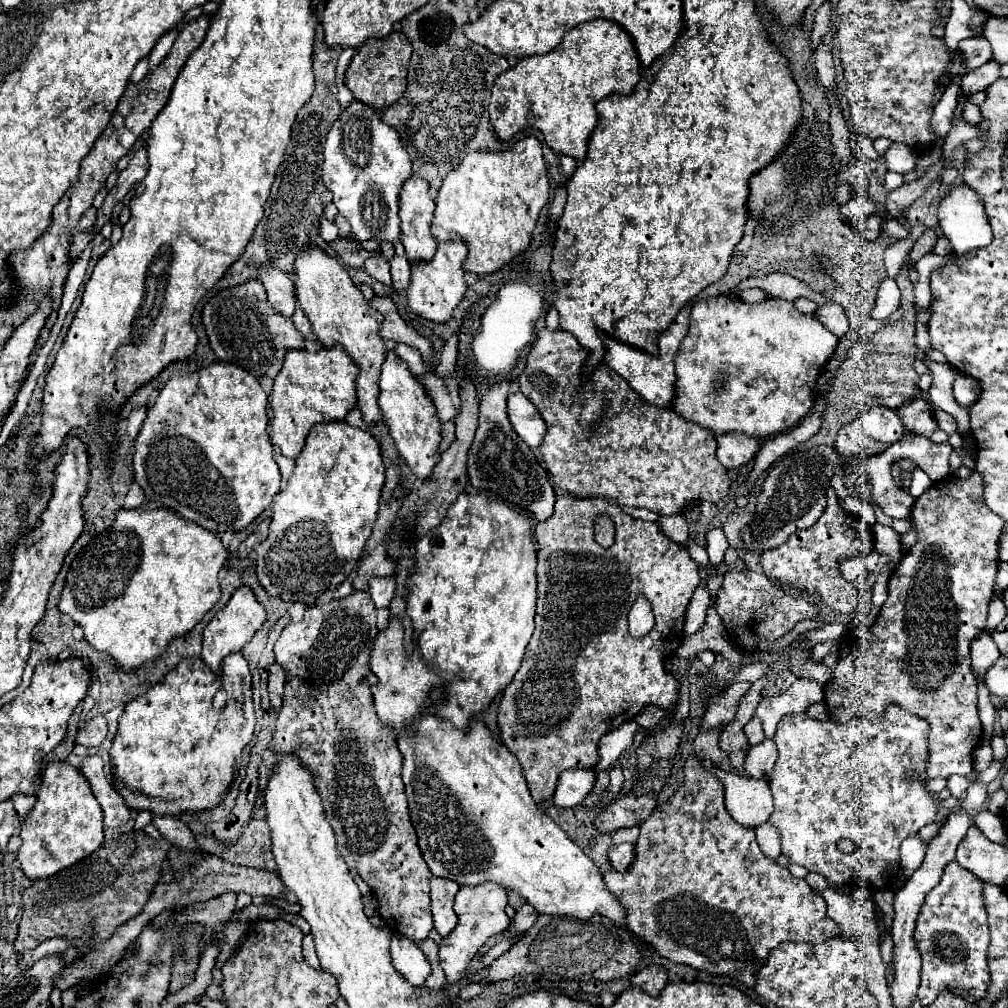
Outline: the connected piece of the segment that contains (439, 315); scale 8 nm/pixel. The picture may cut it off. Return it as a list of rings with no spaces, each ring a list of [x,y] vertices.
[[[462,240],[440,242],[430,262],[412,264],[412,278],[406,292],[408,292],[408,306],[416,316],[430,322],[440,322],[440,324],[452,318],[452,310],[460,304],[468,288],[464,280],[464,270],[462,270],[466,256],[468,256],[468,250],[466,250],[466,244],[462,244]]]

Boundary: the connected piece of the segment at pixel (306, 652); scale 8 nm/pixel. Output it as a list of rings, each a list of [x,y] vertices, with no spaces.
[[[352,592],[350,596],[342,598],[342,600],[332,600],[328,604],[322,604],[322,606],[312,606],[306,610],[304,618],[300,622],[290,622],[276,646],[274,646],[274,654],[276,654],[276,662],[280,662],[284,666],[284,670],[288,672],[288,678],[286,678],[286,692],[284,692],[284,704],[278,712],[278,720],[276,720],[276,730],[274,730],[274,736],[272,736],[272,742],[270,742],[270,756],[262,758],[262,762],[258,764],[258,790],[264,792],[266,790],[266,784],[274,772],[274,766],[280,758],[280,754],[296,754],[300,756],[300,762],[302,766],[306,766],[306,770],[314,776],[314,786],[318,788],[320,796],[322,796],[322,804],[324,804],[324,814],[326,814],[326,820],[330,822],[330,826],[334,828],[334,834],[336,834],[336,844],[338,844],[338,850],[342,854],[342,858],[346,860],[346,864],[350,868],[356,868],[358,874],[362,876],[362,880],[370,886],[372,894],[376,896],[378,904],[380,904],[380,914],[382,918],[388,922],[388,926],[392,926],[396,932],[412,938],[412,940],[424,940],[428,936],[428,932],[432,930],[432,914],[430,914],[430,870],[420,854],[420,848],[418,848],[418,840],[416,840],[416,832],[414,832],[414,826],[410,822],[410,816],[408,816],[408,802],[406,802],[406,794],[404,794],[404,784],[402,784],[402,778],[400,778],[400,772],[402,772],[402,754],[398,752],[398,746],[396,746],[396,740],[394,740],[394,732],[390,728],[384,728],[380,722],[378,722],[378,716],[374,714],[374,704],[372,704],[372,692],[370,692],[370,684],[368,684],[368,678],[370,678],[370,668],[368,668],[368,660],[370,660],[370,648],[372,648],[372,642],[378,634],[378,626],[376,626],[376,606],[370,598],[368,592]]]

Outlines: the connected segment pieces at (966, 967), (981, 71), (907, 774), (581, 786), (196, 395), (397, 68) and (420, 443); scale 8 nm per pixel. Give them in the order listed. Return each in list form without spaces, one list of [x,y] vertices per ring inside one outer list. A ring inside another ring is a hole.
[[[950,862],[938,886],[926,894],[916,920],[916,940],[922,956],[922,980],[918,988],[922,1006],[930,1006],[944,990],[964,996],[970,1002],[986,998],[986,988],[990,988],[990,970],[986,964],[990,934],[982,904],[982,880],[966,872],[958,862]]]
[[[990,60],[986,62],[984,66],[972,70],[970,74],[966,74],[962,78],[962,104],[966,102],[966,98],[972,94],[972,92],[978,92],[978,90],[986,90],[994,80],[1000,78],[1000,64],[996,60]]]
[[[886,706],[882,722],[870,722],[862,716],[836,722],[832,718],[814,720],[806,712],[786,714],[774,734],[778,760],[768,776],[774,796],[774,812],[768,822],[780,830],[782,854],[786,854],[790,862],[824,876],[834,886],[864,884],[872,890],[890,888],[900,872],[900,842],[914,836],[928,822],[934,822],[940,810],[940,798],[926,790],[926,782],[930,780],[926,776],[928,732],[930,726],[926,720],[898,706]],[[842,838],[856,844],[850,854],[836,848],[836,842]]]
[[[574,768],[574,770],[562,772],[554,792],[554,804],[558,808],[572,808],[580,804],[592,792],[594,782],[596,782],[594,770]]]
[[[214,362],[194,374],[172,378],[160,390],[134,442],[134,480],[142,486],[146,498],[156,500],[164,508],[212,532],[246,528],[272,504],[280,490],[280,470],[274,462],[274,450],[268,438],[266,404],[268,396],[260,382],[234,364]]]
[[[392,30],[386,38],[370,38],[356,50],[354,58],[350,60],[344,84],[358,102],[366,102],[374,110],[382,110],[404,94],[410,54],[412,46],[398,30]]]
[[[392,350],[386,356],[386,362],[382,366],[380,374],[380,398],[378,404],[384,414],[384,422],[390,428],[390,434],[396,442],[396,448],[404,462],[410,466],[412,474],[420,480],[428,480],[432,474],[432,468],[436,466],[440,454],[438,446],[442,440],[442,426],[436,412],[436,406],[424,392],[424,388],[416,382],[412,372],[408,370],[406,362],[402,362]]]

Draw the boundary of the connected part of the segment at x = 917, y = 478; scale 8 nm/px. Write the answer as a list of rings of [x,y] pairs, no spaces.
[[[920,468],[914,470],[912,474],[912,486],[910,486],[910,496],[918,498],[922,492],[926,492],[926,488],[930,488],[932,480],[926,476],[926,472],[922,472]]]

